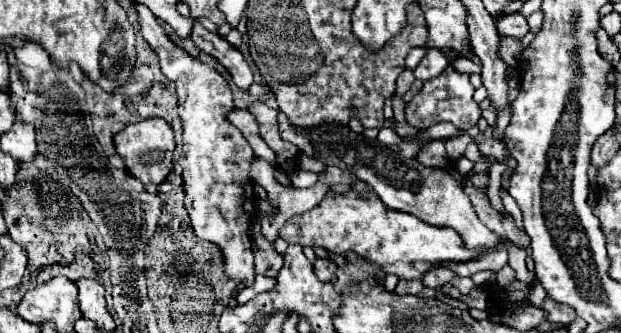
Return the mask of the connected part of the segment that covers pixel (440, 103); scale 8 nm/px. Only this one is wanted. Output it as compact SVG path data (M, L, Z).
M449 65L439 77L423 83L421 91L413 97L413 101L405 109L406 121L409 125L417 127L417 129L427 129L427 127L435 125L435 123L453 123L457 129L469 131L471 127L477 125L477 121L481 117L481 109L473 101L473 91L475 89L473 89L473 85L469 81L469 75L457 73Z

